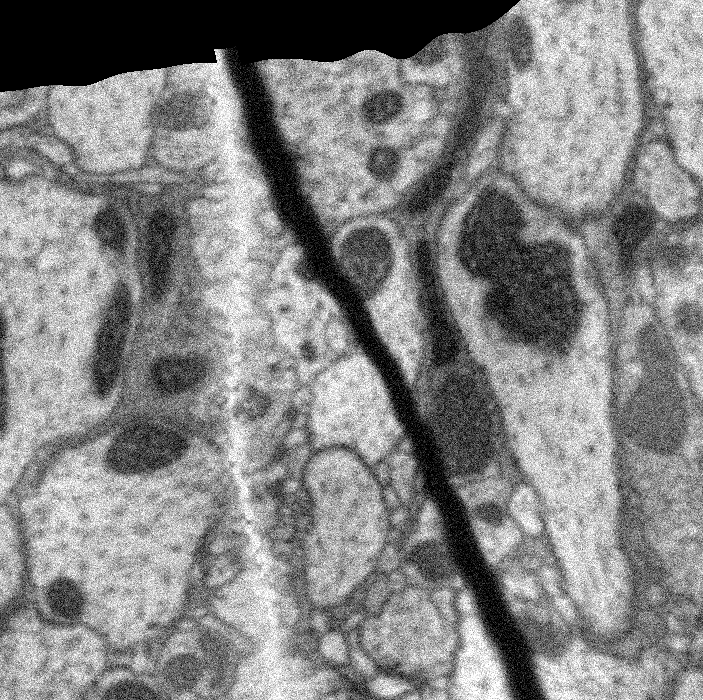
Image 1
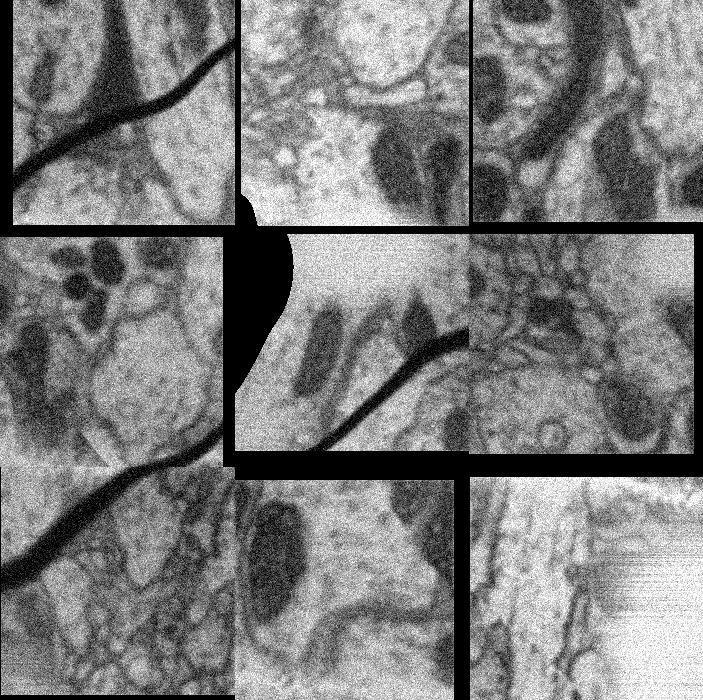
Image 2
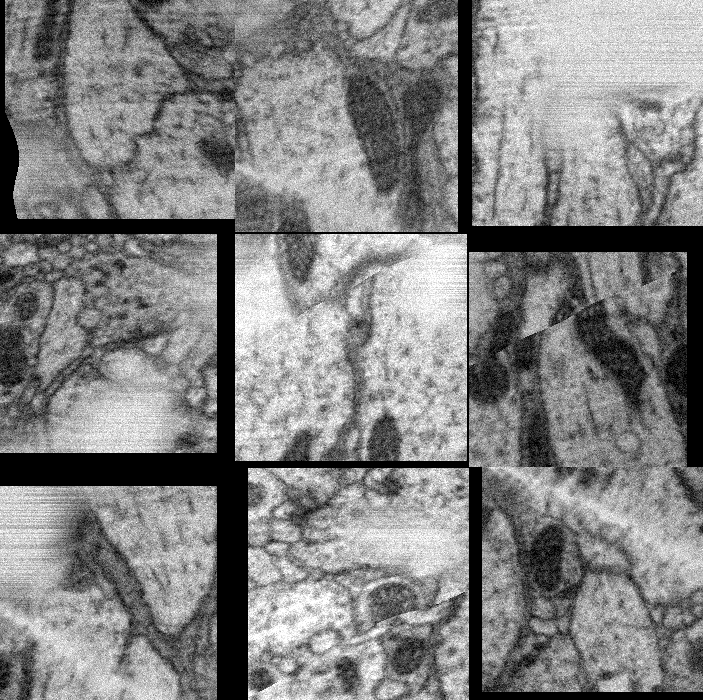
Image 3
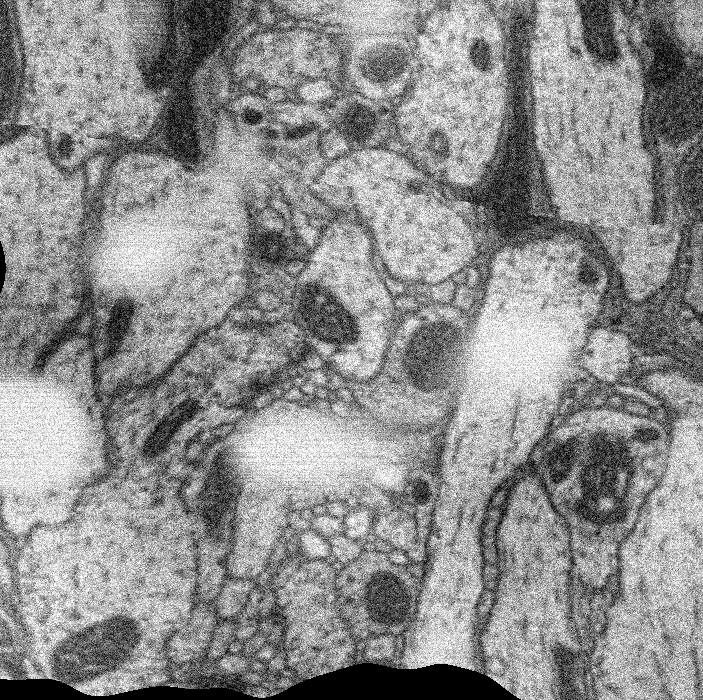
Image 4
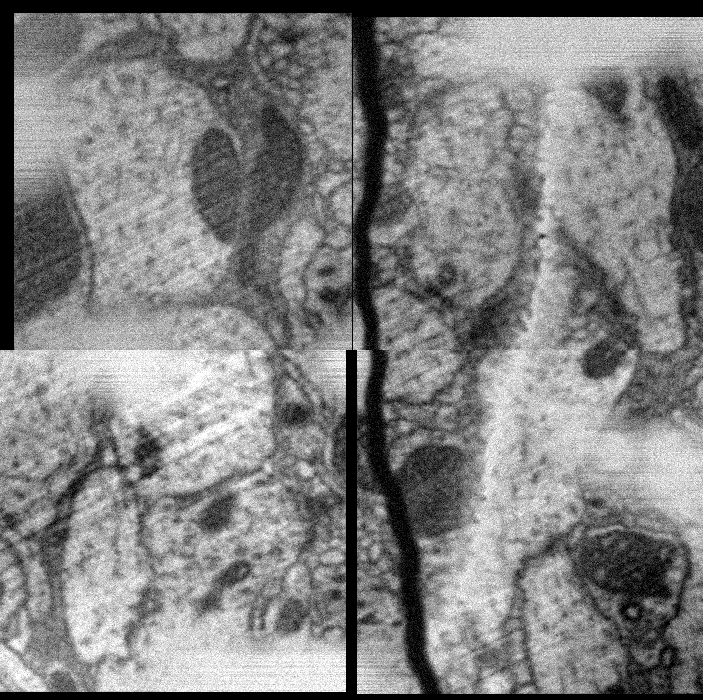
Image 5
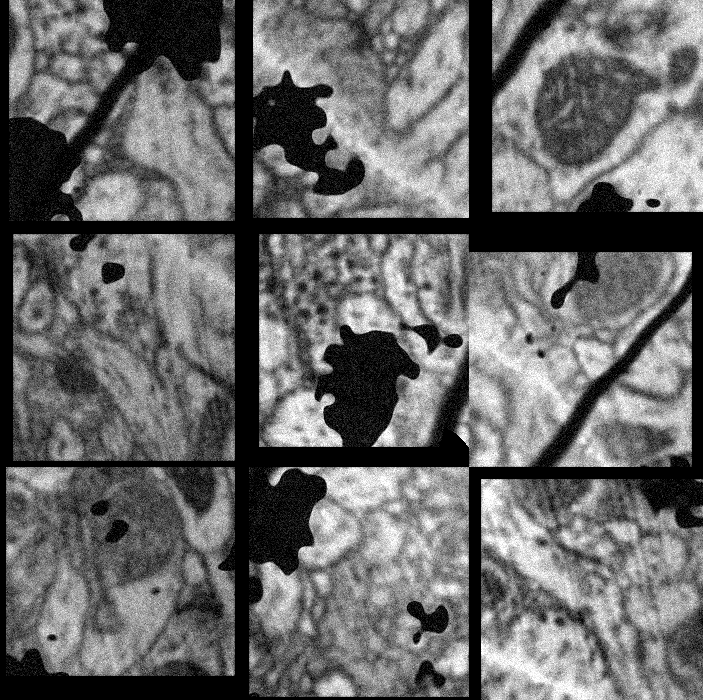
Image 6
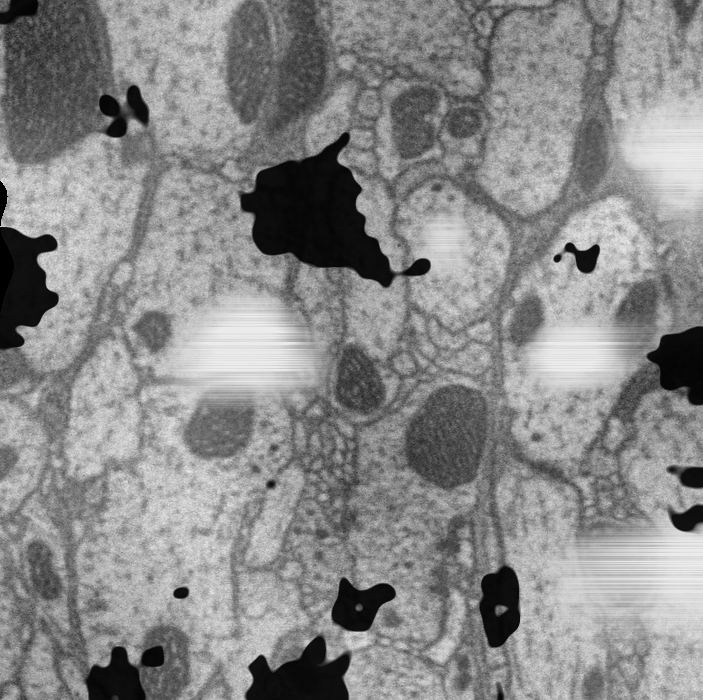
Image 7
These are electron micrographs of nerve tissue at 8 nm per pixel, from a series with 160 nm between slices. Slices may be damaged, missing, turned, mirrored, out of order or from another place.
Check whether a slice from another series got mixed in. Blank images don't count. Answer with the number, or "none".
6

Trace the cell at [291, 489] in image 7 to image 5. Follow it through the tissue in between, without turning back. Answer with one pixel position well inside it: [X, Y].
[287, 633]

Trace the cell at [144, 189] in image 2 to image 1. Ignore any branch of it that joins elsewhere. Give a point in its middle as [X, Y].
[523, 508]

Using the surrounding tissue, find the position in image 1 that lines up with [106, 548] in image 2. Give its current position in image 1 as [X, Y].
[294, 550]

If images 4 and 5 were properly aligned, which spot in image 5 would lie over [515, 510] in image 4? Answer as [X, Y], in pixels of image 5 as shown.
[554, 622]

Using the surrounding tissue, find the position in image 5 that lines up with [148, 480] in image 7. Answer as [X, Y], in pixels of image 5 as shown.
[157, 574]

